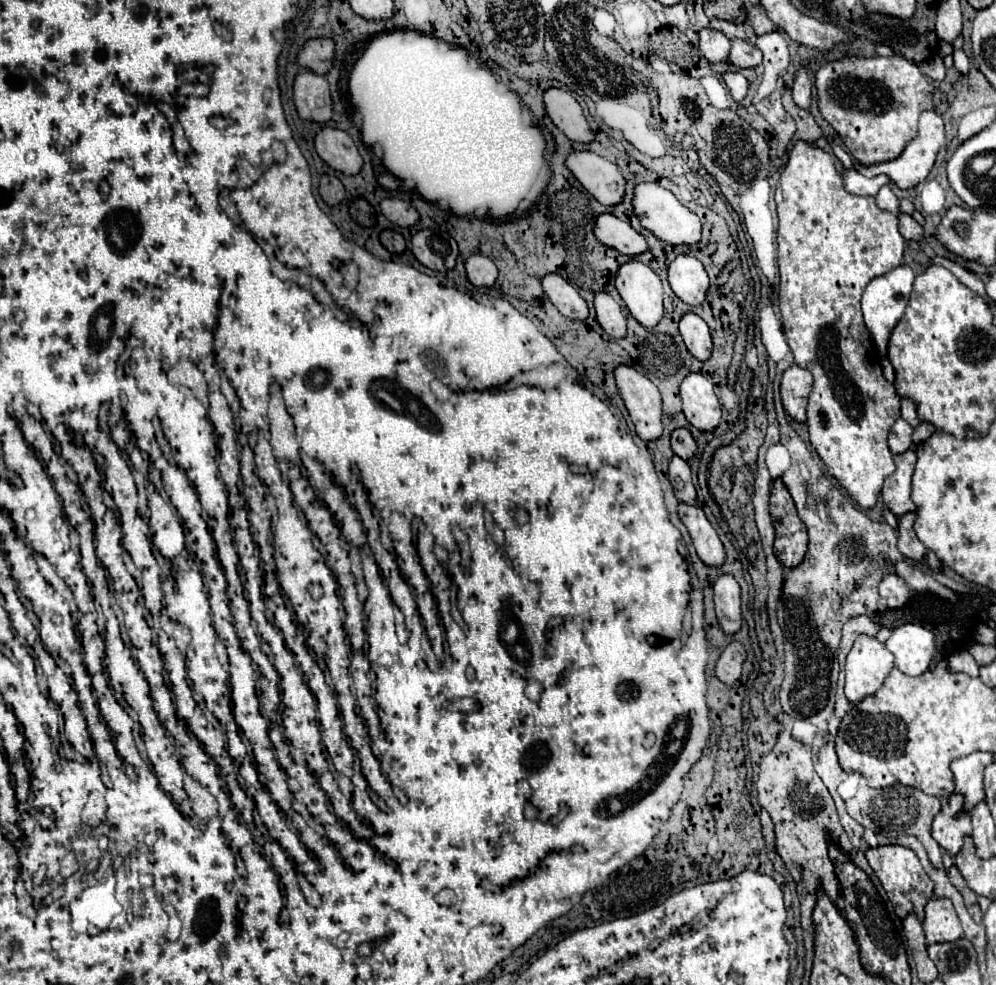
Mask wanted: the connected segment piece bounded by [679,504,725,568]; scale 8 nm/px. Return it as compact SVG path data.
M679 504L679 518L687 526L689 536L693 540L693 546L695 546L699 558L707 566L715 566L715 568L723 566L725 548L723 548L723 542L719 540L719 536L715 532L715 528L707 520L705 512L699 506Z

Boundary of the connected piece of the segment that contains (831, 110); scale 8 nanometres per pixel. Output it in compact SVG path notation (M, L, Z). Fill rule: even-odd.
M901 54L893 56L845 56L841 60L833 60L823 64L815 72L815 88L817 88L817 104L821 110L821 116L835 128L835 132L841 136L849 152L863 164L873 166L879 162L895 160L903 148L915 138L917 132L917 118L925 110L935 110L941 94L935 88L935 84L919 70L917 64L909 62Z

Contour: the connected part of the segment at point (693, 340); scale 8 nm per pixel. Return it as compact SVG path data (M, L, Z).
M685 314L683 320L679 322L679 330L681 330L687 350L701 362L709 360L713 342L711 342L711 332L705 320L697 314Z

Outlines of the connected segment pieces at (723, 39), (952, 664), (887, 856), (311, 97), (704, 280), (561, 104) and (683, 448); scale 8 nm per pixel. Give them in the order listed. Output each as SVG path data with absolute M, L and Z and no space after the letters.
M709 28L699 32L699 50L711 64L725 62L729 58L729 48L731 48L731 40L723 32Z
M967 650L953 652L953 654L947 658L947 666L949 666L949 670L953 670L953 672L965 672L965 674L969 674L969 676L979 676L979 664L975 662L975 658L973 658Z
M887 844L887 846L877 846L867 850L867 860L875 874L879 876L889 900L893 902L895 914L899 918L905 918L909 912L915 912L919 920L923 920L923 908L933 896L933 880L925 874L917 854L907 848L907 846L897 846L897 844Z
M303 70L293 84L295 106L301 118L313 122L329 122L333 116L333 100L329 82L311 70Z
M681 254L669 266L669 284L673 292L689 306L699 306L709 290L709 278L695 256Z
M549 88L543 96L547 114L551 116L553 124L573 142L581 144L591 144L595 134L583 114L583 108L579 102L565 90L559 88Z
M677 428L671 434L671 446L673 446L673 452L677 456L681 456L683 460L693 460L695 452L697 452L697 444L687 428Z

